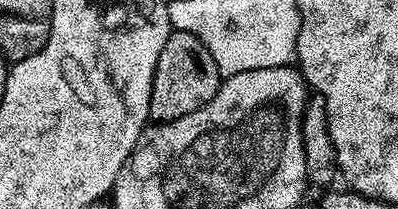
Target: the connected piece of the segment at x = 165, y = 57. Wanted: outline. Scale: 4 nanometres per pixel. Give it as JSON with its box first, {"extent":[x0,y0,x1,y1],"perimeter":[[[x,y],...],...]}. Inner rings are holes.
{"extent":[149,30,220,121],"perimeter":[[[174,30],[169,39],[165,39],[165,48],[157,59],[153,91],[149,95],[151,121],[176,121],[181,119],[181,115],[189,115],[205,107],[205,103],[217,95],[220,80],[217,63],[213,63],[213,55],[209,55],[209,47],[205,47],[197,35],[189,35],[189,31]]]}

